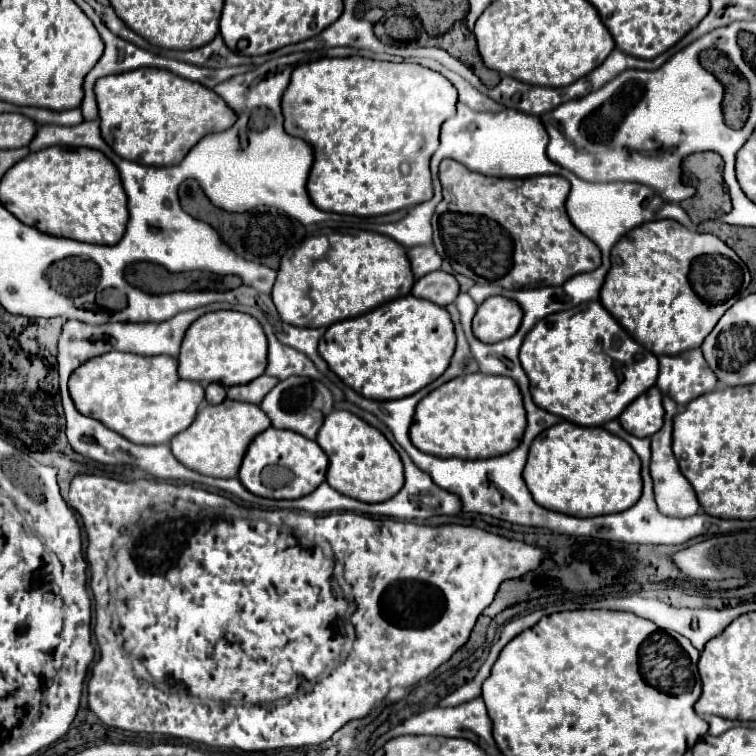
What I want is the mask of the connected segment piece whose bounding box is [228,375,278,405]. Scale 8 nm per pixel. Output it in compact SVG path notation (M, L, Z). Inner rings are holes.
M260 375L258 379L246 383L246 385L234 385L228 387L228 399L234 401L246 401L258 405L268 391L272 391L278 385L278 379L272 379L270 375Z

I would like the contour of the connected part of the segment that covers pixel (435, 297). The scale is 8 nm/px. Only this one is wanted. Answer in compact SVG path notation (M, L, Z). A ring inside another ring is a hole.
M434 271L434 273L420 277L414 283L412 295L426 299L426 301L432 301L440 307L446 307L446 305L454 303L454 299L458 297L458 281L450 273Z

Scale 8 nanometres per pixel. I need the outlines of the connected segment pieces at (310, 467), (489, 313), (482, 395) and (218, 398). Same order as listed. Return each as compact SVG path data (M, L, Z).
M268 427L250 443L242 467L238 471L238 479L250 493L260 497L300 499L312 493L326 479L326 469L328 457L316 441L308 441L294 431Z
M488 297L476 311L472 331L482 343L498 343L512 337L520 327L522 311L506 297Z
M472 373L440 385L416 405L410 441L416 449L436 457L488 459L516 449L524 429L526 411L514 379Z
M218 383L206 385L206 401L208 401L210 405L218 405L218 403L222 403L224 399L226 399L226 389L224 389L222 385L218 385Z

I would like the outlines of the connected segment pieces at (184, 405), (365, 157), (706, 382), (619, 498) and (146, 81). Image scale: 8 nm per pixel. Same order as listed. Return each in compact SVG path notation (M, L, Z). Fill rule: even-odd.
M110 351L106 355L94 357L80 365L68 381L70 397L76 405L76 409L82 415L88 415L100 423L104 423L108 429L116 431L124 439L138 443L138 445L160 445L170 443L174 435L184 431L196 417L196 411L200 403L204 401L204 387L196 381L180 379L178 373L178 361L168 355L156 355L156 357L140 357L130 353L118 353Z
M346 57L346 59L320 59L320 61L310 61L304 65L298 65L292 71L290 85L286 87L282 95L282 115L284 115L284 131L288 135L304 139L312 149L314 149L314 165L310 169L310 177L306 183L306 191L310 201L330 213L340 213L340 215L356 215L356 217L378 217L378 215L388 215L398 209L406 209L418 203L424 203L432 199L432 177L430 177L430 157L438 147L438 135L442 123L452 117L456 111L456 89L448 79L444 79L440 73L426 69L422 65L414 63L386 63L386 61L372 61L364 57Z
M690 349L680 355L662 355L656 387L662 395L672 397L680 405L688 405L698 395L716 387L716 375L704 363L700 349Z
M570 421L556 423L534 439L522 477L538 505L572 517L626 511L642 493L640 457L634 449L602 427L580 427Z
M136 69L108 75L94 85L102 139L122 159L142 165L178 165L206 135L226 131L236 113L212 89L176 77L166 69Z

